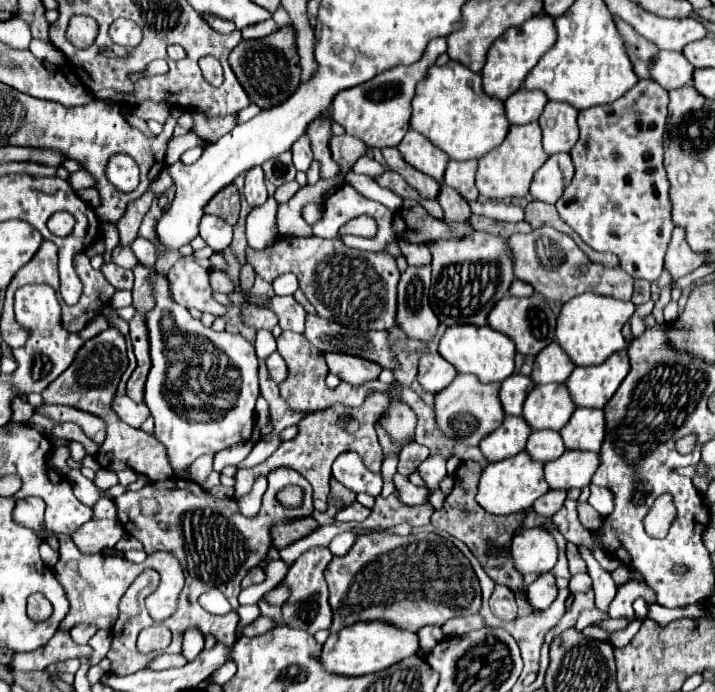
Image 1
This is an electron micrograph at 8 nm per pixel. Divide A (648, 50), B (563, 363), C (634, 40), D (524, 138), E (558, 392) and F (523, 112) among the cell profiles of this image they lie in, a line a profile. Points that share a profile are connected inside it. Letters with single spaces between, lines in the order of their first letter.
A C
B
D
E
F

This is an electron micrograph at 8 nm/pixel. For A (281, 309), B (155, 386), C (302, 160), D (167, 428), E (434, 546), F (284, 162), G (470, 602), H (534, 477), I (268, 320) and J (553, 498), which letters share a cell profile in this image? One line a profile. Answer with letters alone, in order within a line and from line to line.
A
B D
C
E G
F
H
I
J

